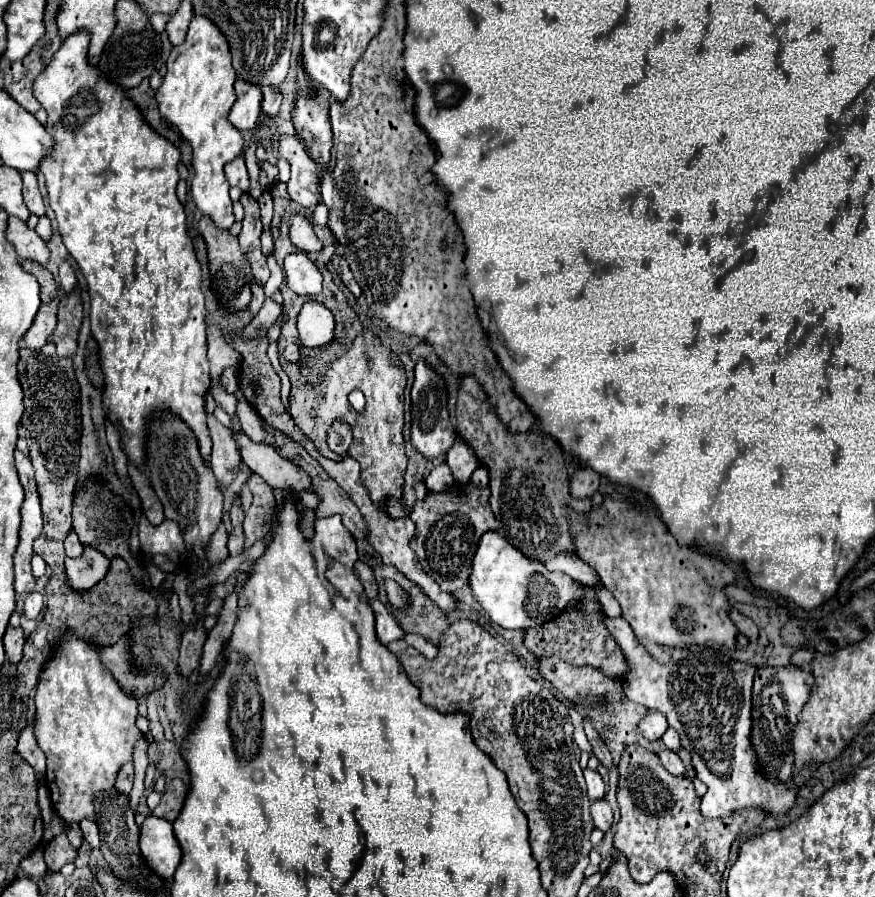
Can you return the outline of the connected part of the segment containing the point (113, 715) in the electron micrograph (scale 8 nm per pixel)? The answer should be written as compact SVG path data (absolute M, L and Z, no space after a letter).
M69 640L57 648L57 656L49 662L49 668L41 674L41 684L35 694L37 718L35 718L35 738L39 748L47 756L47 788L51 792L51 802L55 814L67 824L79 824L89 818L95 820L95 798L101 790L111 790L117 772L123 764L133 762L133 748L139 740L145 740L145 734L137 728L137 708L139 702L133 694L127 694L119 682L109 674L101 664L95 648L89 648L83 640Z

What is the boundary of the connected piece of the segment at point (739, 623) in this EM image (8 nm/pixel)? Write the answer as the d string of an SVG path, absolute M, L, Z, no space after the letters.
M735 608L729 610L729 618L731 618L733 624L737 626L737 632L739 632L739 634L747 636L751 642L757 642L757 638L759 638L759 628L755 626L755 622L753 622L751 618L743 616L743 614L741 614L739 610L735 610Z

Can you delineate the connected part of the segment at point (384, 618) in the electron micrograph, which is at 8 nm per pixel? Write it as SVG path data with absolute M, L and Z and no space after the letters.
M373 600L371 608L375 612L375 630L377 630L377 638L381 644L389 644L389 642L405 636L405 632L395 622L395 618L389 614L389 610L379 600Z

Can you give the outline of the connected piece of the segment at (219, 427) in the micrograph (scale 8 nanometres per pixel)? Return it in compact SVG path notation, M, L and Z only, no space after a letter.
M209 416L209 432L212 440L209 466L217 478L217 484L227 490L239 470L241 462L239 448L231 438L231 430L225 428L221 422L217 422L215 416Z

